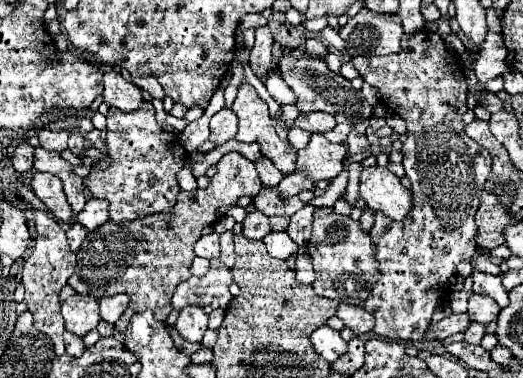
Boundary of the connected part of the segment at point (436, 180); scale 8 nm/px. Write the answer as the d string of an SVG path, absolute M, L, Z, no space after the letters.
M420 30L416 34L402 36L402 52L390 56L356 56L352 58L354 68L364 78L364 82L380 90L380 102L398 114L408 130L402 144L402 166L408 180L412 182L412 210L402 222L393 221L382 212L375 212L374 226L370 230L372 242L376 246L376 260L380 266L380 280L376 282L372 296L366 300L364 308L376 318L374 334L390 340L416 342L424 338L432 322L432 314L440 304L440 292L448 292L450 278L456 272L458 262L470 260L476 252L476 224L474 214L478 210L480 192L490 174L490 154L480 148L472 138L464 134L462 114L466 106L466 74L460 58L450 52L444 40L436 32Z

